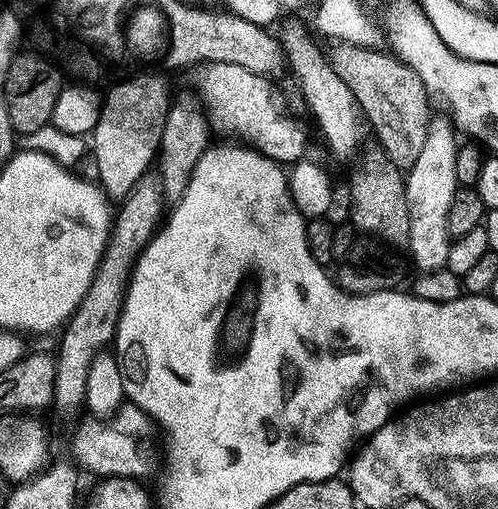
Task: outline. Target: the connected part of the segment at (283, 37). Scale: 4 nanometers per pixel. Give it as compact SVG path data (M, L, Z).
M290 16L283 19L280 32L277 31L276 37L284 50L285 63L289 70L291 68L294 72L305 97L304 100L316 118L331 152L344 160L350 157L359 146L362 140L362 128L365 129L366 122L351 90L344 80L336 75L329 57L317 46L315 42L317 39L309 27L307 25L305 27L298 18Z

